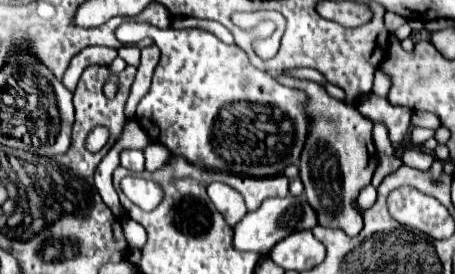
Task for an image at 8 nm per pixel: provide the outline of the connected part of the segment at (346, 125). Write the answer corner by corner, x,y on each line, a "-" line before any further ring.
284,73
276,75
276,81
286,87
302,89
308,95
308,105
314,115
314,123
300,157
300,179
308,203
314,207
320,225
340,227
350,237
358,235
364,227
362,215
352,209
352,201
358,197
360,189
366,187
378,165
376,149
372,143
372,121
364,117
354,105
330,97
322,85
306,79
296,79

